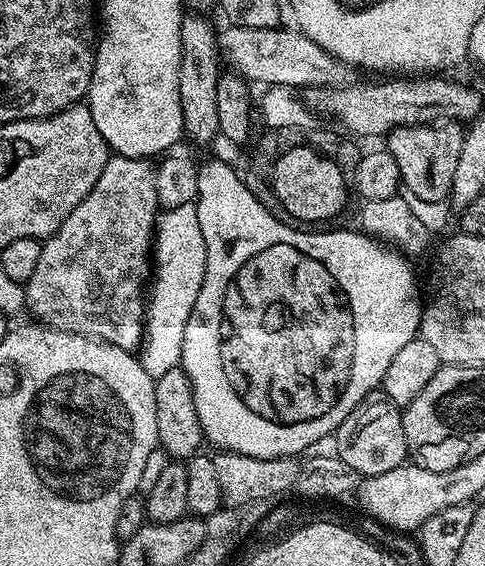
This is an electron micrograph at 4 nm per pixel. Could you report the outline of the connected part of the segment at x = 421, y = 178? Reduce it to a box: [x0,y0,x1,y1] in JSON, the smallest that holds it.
[386,121,465,203]

